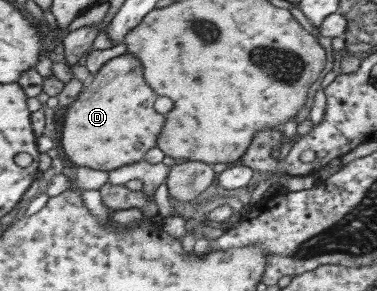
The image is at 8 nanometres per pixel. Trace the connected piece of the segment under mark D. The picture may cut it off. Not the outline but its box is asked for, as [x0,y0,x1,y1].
[59,52,164,172]

